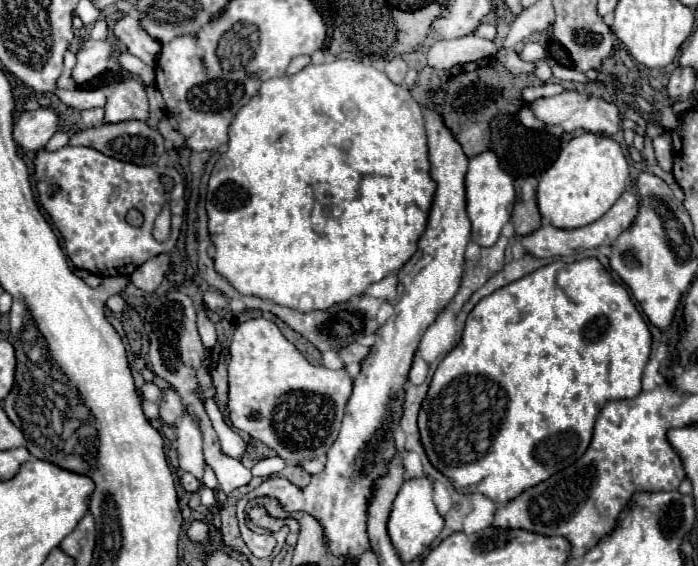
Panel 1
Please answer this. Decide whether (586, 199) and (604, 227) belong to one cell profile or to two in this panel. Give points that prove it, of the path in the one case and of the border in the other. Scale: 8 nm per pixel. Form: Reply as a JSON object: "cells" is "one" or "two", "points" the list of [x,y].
{"cells":"two","points":[[545,223],[563,230],[574,230],[575,228],[587,226],[587,224],[602,218],[621,197],[621,194],[628,189]]}

